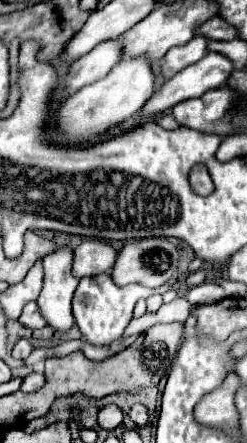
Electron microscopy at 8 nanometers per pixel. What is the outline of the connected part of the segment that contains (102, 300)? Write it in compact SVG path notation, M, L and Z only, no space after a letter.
M100 273L98 277L82 277L80 285L74 293L72 299L72 311L74 311L74 321L78 325L78 329L82 331L84 339L92 345L110 345L112 341L120 339L126 325L132 319L132 311L138 299L142 297L150 297L158 293L158 289L146 289L142 285L126 285L126 287L118 287L114 283L114 279L110 277L110 273Z

